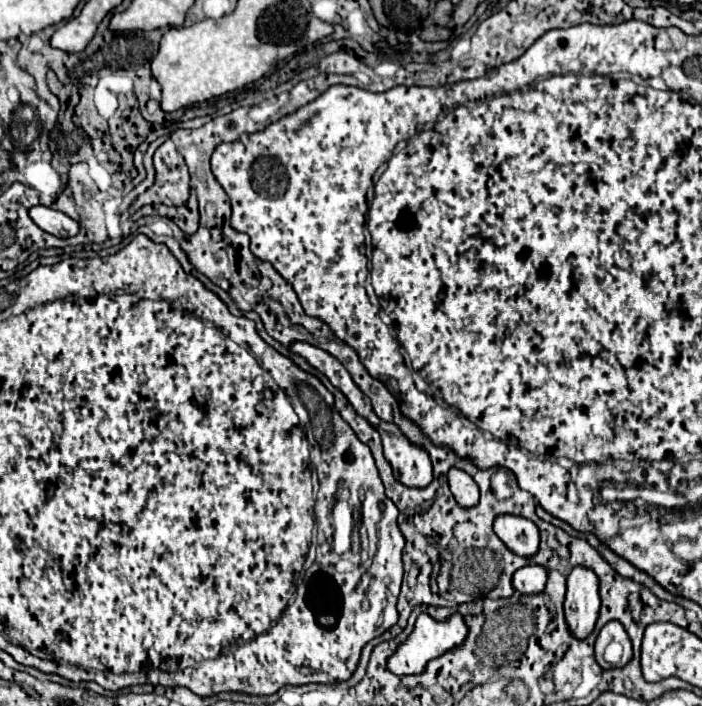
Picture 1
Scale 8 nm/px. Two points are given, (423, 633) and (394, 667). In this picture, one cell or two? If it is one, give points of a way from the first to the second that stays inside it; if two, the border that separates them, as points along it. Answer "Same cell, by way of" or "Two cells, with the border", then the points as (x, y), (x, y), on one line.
Same cell, by way of (408, 650)

